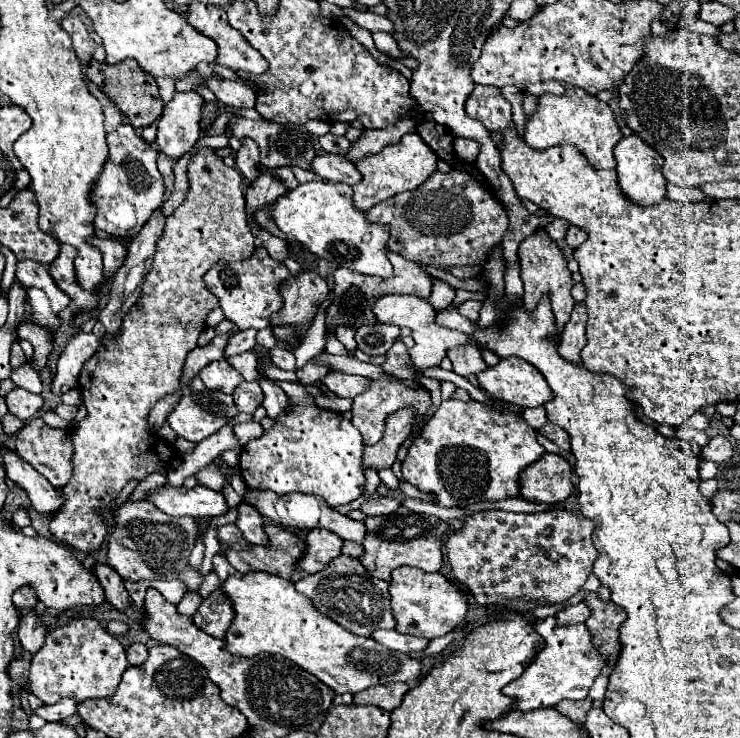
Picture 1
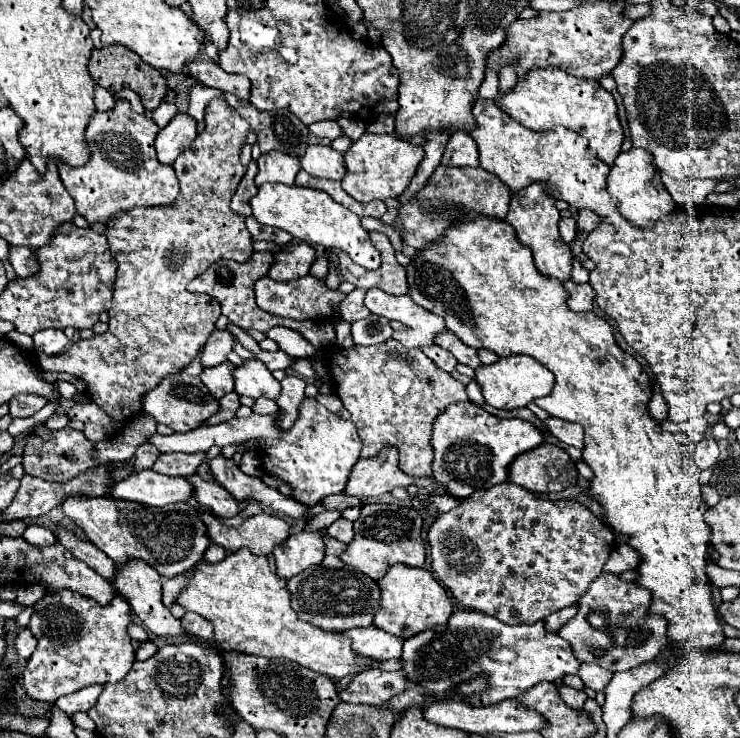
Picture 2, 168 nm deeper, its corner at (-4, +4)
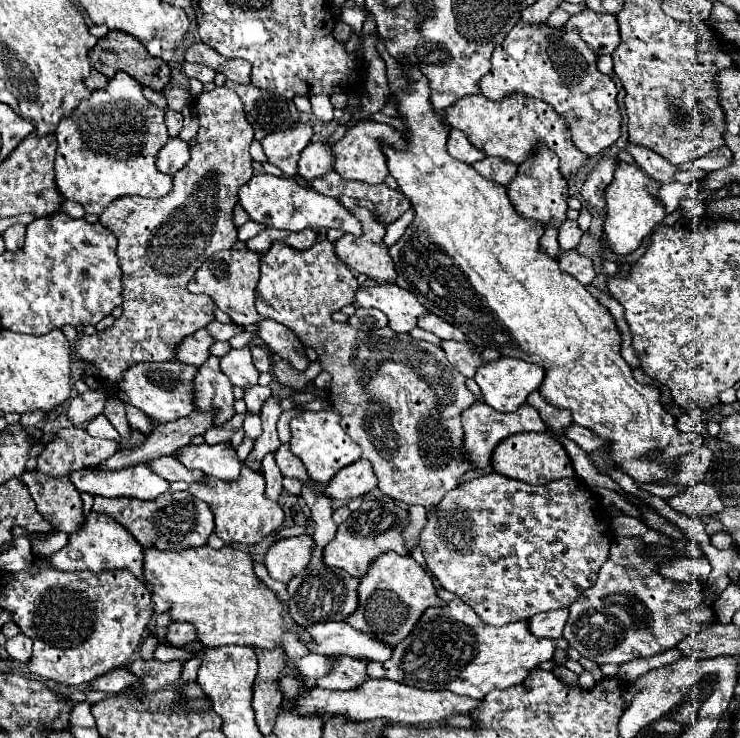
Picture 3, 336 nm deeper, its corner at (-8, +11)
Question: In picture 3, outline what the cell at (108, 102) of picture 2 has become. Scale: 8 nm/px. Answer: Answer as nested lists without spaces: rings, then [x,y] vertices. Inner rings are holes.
[[[93,69],[93,73],[91,73],[91,77],[89,79],[85,79],[85,85],[87,85],[87,89],[89,91],[101,91],[101,89],[105,89],[107,87],[107,77],[103,77],[99,71],[95,71]]]

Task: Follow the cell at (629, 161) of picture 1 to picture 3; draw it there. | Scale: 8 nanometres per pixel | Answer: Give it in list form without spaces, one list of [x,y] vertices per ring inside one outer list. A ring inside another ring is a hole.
[[[617,161],[613,183],[605,189],[605,201],[607,201],[607,217],[603,225],[603,239],[605,247],[611,247],[619,255],[627,255],[635,251],[643,237],[651,233],[655,225],[659,225],[665,219],[665,205],[661,199],[657,199],[657,191],[661,189],[659,181],[653,181],[643,173],[643,169],[637,163],[625,163]]]

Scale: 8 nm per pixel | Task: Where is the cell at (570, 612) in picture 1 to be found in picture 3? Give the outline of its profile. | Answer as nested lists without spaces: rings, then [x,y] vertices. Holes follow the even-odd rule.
[[[567,607],[547,611],[547,613],[537,613],[535,617],[529,619],[531,633],[535,633],[537,637],[561,637],[563,627],[567,623],[567,617],[569,617]]]

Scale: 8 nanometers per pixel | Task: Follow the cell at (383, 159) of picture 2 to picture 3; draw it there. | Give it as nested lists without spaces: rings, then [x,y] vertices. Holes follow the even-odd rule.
[[[359,121],[355,127],[351,127],[345,137],[341,141],[335,143],[333,147],[333,153],[337,157],[335,161],[335,171],[343,177],[343,179],[349,179],[349,181],[363,181],[363,183],[369,183],[369,185],[379,185],[379,183],[385,183],[387,175],[389,175],[389,169],[387,169],[387,157],[385,157],[385,151],[383,147],[389,145],[393,149],[403,149],[407,145],[405,137],[393,129],[391,125],[385,125],[385,123],[375,123],[375,121]]]

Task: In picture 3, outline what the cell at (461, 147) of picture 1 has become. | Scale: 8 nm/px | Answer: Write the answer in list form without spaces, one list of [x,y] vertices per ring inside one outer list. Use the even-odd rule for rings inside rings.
[[[451,129],[449,131],[447,151],[449,151],[451,157],[455,157],[457,161],[463,161],[467,165],[477,163],[477,161],[483,159],[483,153],[479,153],[479,149],[475,149],[471,145],[471,141],[467,139],[467,135],[463,135],[459,129]]]

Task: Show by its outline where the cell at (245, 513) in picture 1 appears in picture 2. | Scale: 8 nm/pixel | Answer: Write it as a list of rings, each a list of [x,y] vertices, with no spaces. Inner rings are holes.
[[[193,474],[187,476],[187,480],[191,480],[191,484],[195,486],[195,500],[207,508],[213,510],[215,516],[221,518],[233,518],[239,510],[237,510],[237,500],[233,496],[229,496],[225,492],[225,488],[221,488],[215,482],[207,482],[201,476]]]

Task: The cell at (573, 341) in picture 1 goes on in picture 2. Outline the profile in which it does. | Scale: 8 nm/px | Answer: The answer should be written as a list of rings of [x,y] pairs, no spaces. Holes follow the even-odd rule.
[[[565,280],[565,290],[569,292],[569,308],[571,310],[583,310],[589,312],[593,310],[593,288],[589,284],[575,284],[573,280]]]

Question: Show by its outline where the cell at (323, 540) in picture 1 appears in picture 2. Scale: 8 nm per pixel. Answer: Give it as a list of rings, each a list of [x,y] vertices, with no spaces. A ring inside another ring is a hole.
[[[299,532],[295,536],[289,536],[273,550],[279,578],[289,580],[291,576],[307,570],[309,566],[321,564],[323,552],[325,550],[321,532]]]

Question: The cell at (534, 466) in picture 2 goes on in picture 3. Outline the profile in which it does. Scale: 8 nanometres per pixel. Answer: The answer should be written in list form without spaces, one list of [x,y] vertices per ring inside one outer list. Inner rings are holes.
[[[519,433],[507,437],[493,453],[493,469],[511,479],[519,479],[531,485],[545,485],[555,479],[575,477],[575,469],[563,445],[549,433]]]

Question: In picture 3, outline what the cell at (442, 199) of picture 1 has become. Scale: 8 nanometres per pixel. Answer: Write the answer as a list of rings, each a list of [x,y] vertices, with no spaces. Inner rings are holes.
[[[485,157],[483,161],[477,161],[473,167],[479,175],[503,187],[507,187],[517,173],[517,165],[507,165],[507,161],[499,161],[499,157]]]

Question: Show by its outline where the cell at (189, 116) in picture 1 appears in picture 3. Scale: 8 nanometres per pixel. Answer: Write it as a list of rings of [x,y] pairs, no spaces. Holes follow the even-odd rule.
[[[169,137],[157,157],[159,171],[171,175],[175,175],[187,161],[189,161],[189,143],[183,141],[181,137]]]

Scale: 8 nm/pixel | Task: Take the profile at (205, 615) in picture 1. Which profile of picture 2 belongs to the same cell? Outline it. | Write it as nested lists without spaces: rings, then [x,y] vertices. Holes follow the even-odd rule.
[[[185,612],[185,616],[181,618],[181,624],[183,624],[185,634],[197,640],[213,640],[213,626],[209,626],[209,622],[203,616]]]

